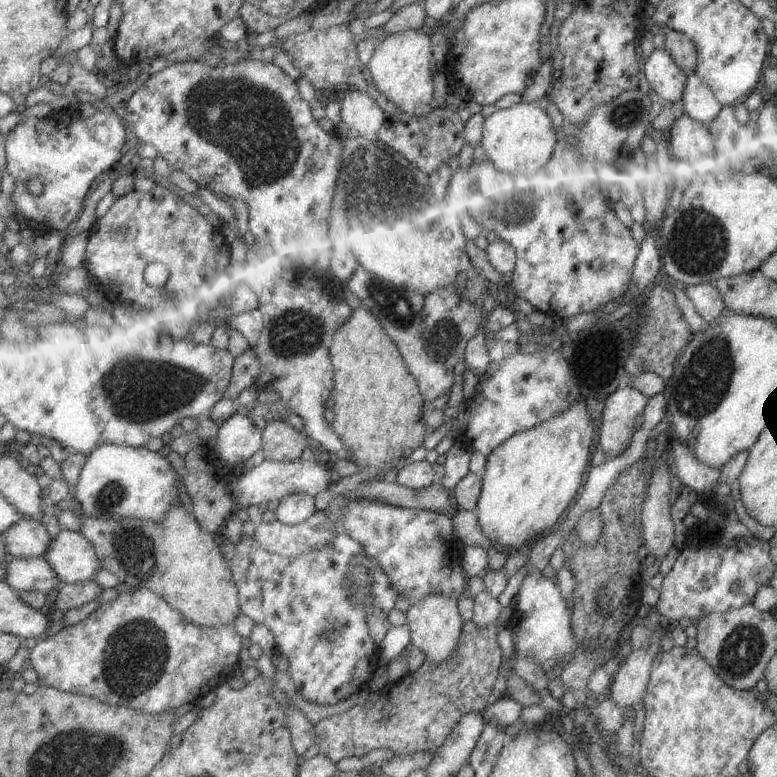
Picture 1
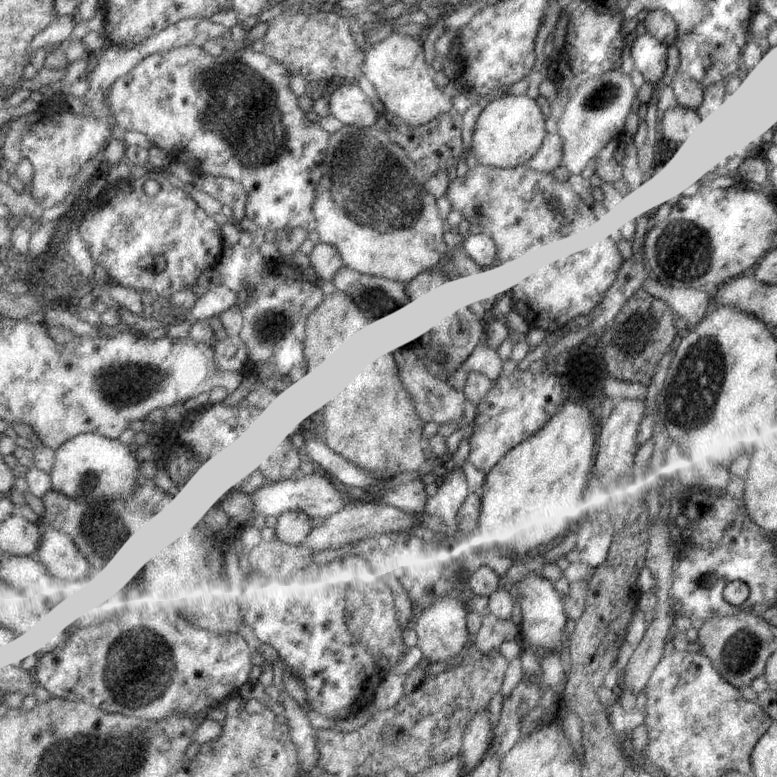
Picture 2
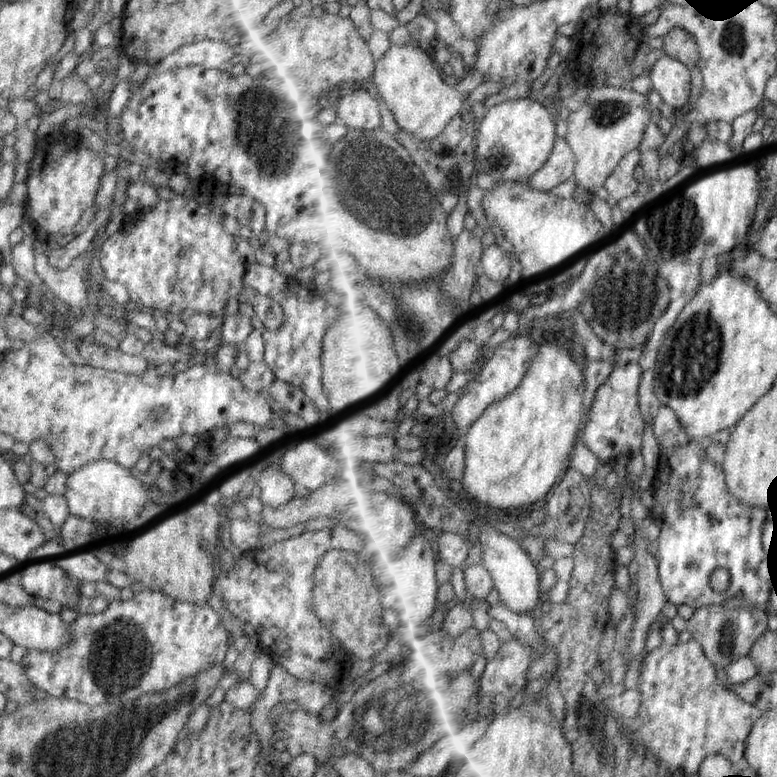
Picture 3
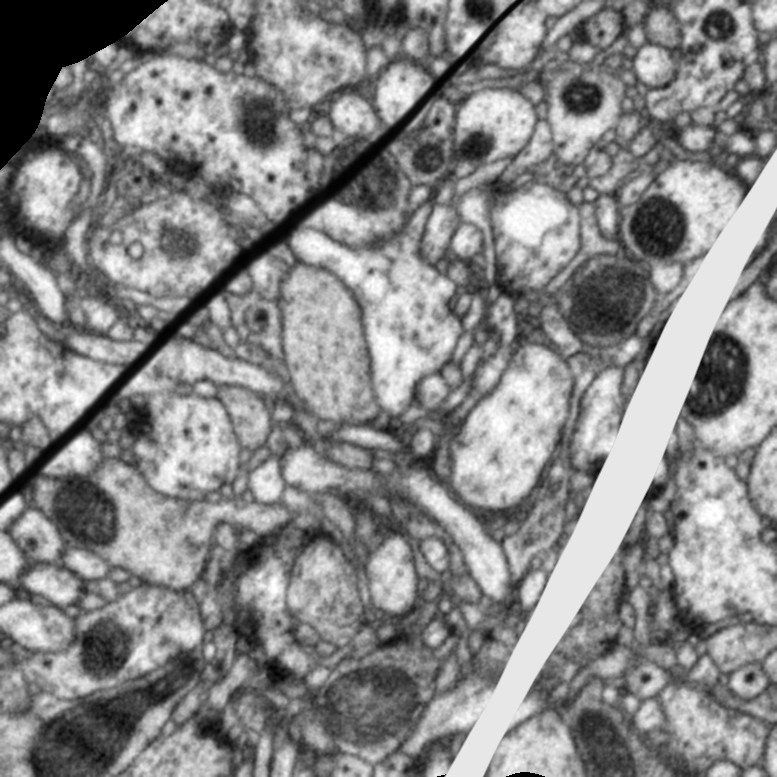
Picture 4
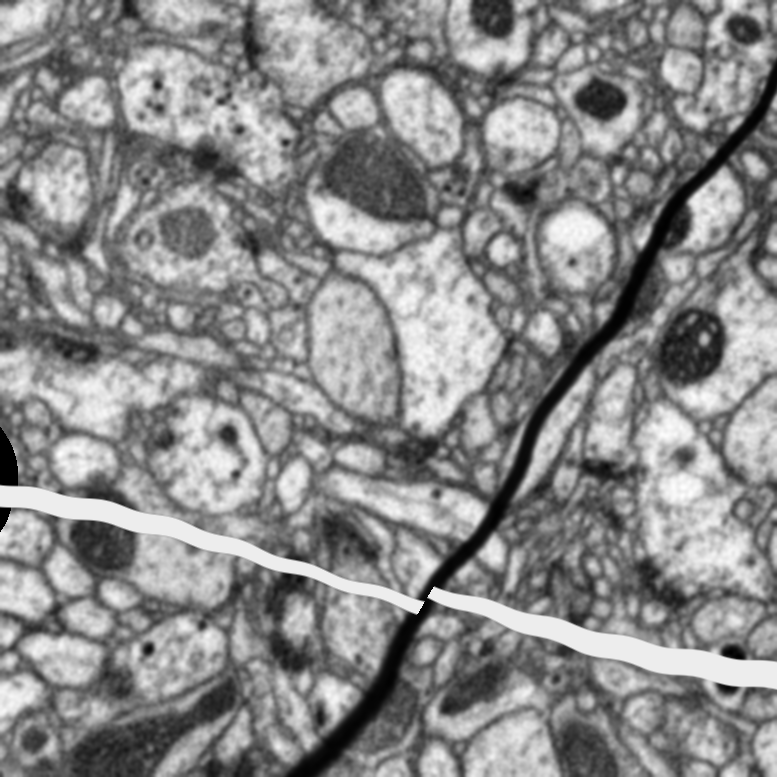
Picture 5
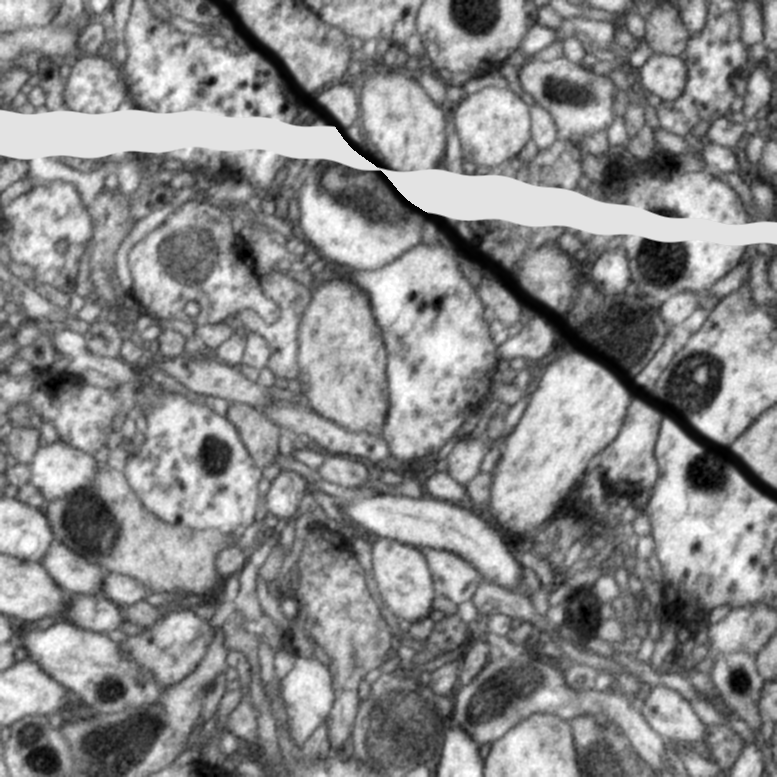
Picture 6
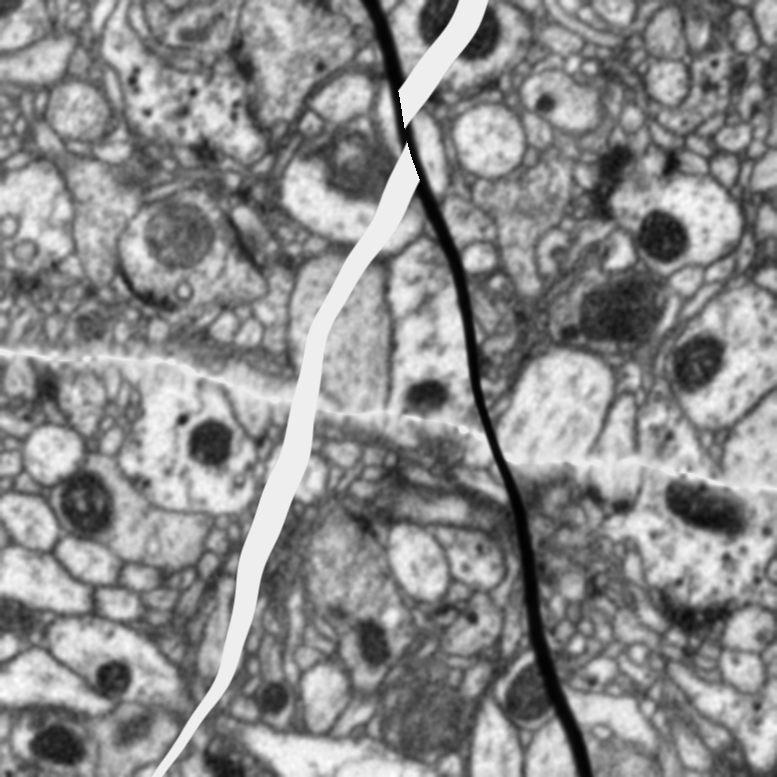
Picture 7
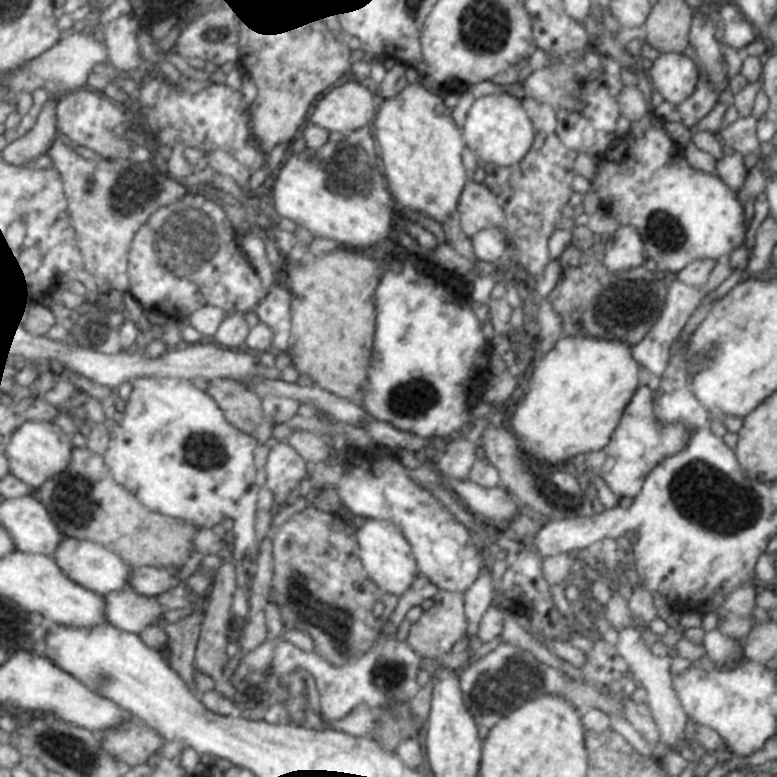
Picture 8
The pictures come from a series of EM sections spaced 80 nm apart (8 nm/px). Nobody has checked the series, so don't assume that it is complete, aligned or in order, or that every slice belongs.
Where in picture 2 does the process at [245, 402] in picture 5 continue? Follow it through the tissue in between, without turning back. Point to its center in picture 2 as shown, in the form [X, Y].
[277, 459]

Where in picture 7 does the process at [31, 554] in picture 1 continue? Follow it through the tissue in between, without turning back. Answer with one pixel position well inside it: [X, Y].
[92, 562]

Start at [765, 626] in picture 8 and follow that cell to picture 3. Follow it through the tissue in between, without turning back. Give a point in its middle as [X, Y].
[772, 651]

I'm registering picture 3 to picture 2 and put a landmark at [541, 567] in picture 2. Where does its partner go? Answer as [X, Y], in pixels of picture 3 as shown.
[517, 536]

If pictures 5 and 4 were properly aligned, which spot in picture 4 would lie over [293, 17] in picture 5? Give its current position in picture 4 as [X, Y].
[284, 21]

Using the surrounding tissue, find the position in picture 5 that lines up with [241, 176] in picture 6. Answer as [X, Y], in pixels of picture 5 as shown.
[238, 164]

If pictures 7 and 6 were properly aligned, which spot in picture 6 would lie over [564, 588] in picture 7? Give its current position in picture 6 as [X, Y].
[572, 584]

